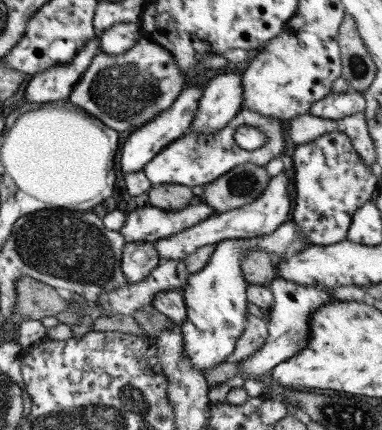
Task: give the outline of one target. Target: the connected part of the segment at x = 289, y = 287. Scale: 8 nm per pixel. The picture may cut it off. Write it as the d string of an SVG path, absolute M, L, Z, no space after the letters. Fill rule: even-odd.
M282 278L271 280L270 292L273 297L271 308L265 312L267 337L264 339L264 345L256 349L250 356L244 360L238 361L238 377L242 379L248 376L266 376L269 370L276 364L292 357L300 346L304 346L306 336L308 336L308 316L320 306L332 301L330 292L332 288L312 288L312 286L302 286L294 282L286 282Z

